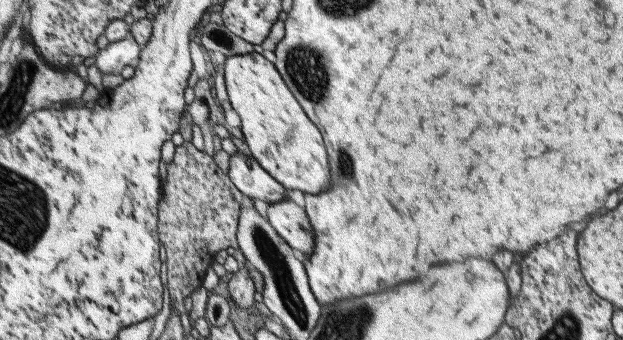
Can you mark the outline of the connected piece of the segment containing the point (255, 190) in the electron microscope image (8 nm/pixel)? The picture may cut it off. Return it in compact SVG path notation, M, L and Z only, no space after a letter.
M240 151L231 155L228 175L233 183L240 189L240 192L246 193L246 198L263 200L267 203L275 203L287 198L287 188L284 188L273 176L270 176L252 155L246 156Z

